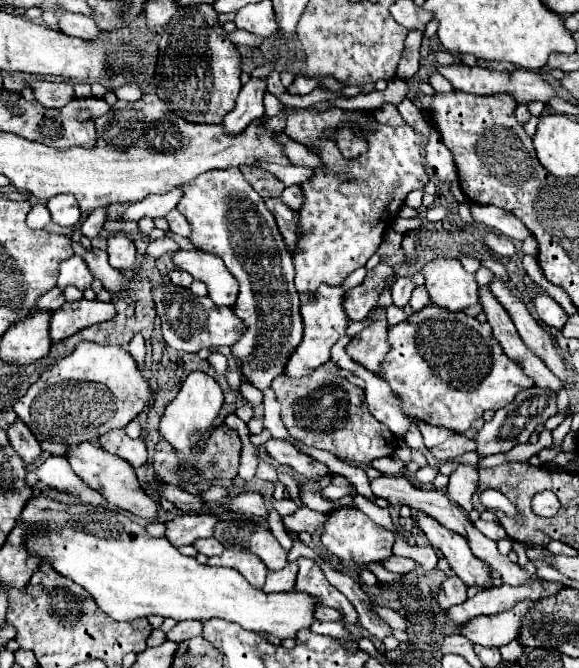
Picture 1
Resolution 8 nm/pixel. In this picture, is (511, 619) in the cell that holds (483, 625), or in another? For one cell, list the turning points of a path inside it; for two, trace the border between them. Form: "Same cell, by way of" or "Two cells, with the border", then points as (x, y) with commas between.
Same cell, by way of (497, 629)

